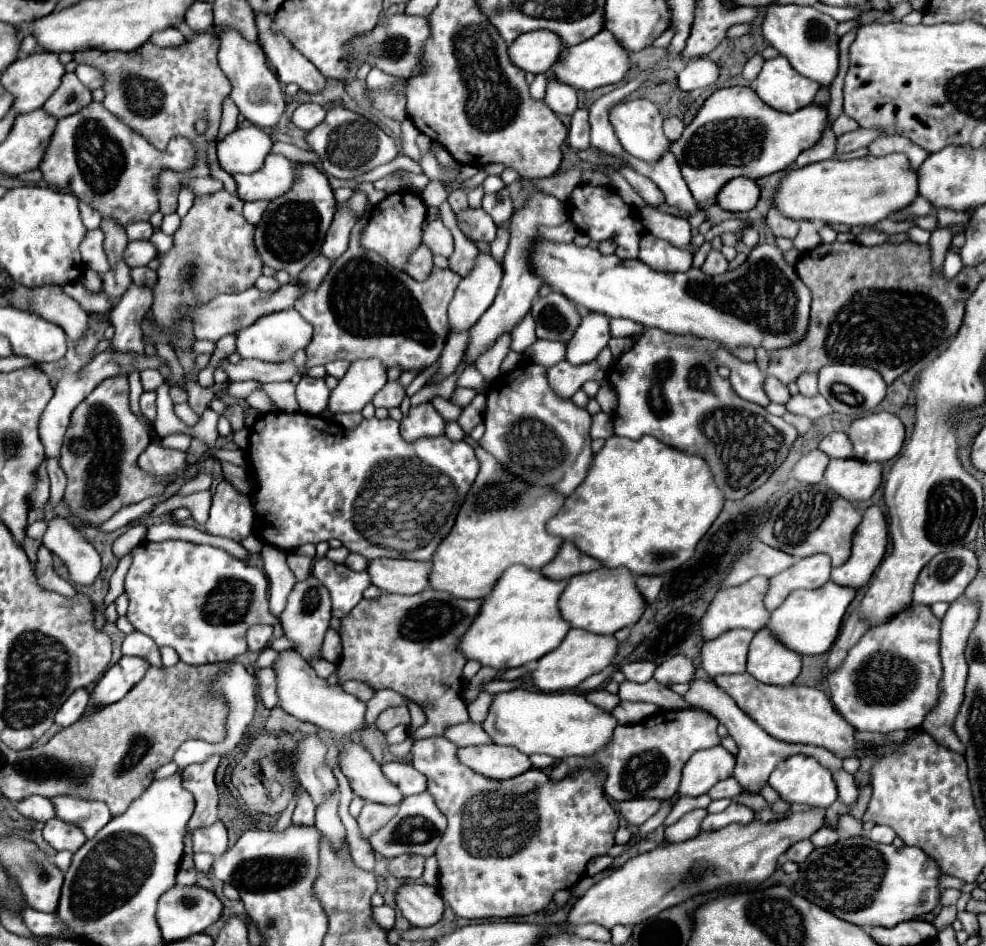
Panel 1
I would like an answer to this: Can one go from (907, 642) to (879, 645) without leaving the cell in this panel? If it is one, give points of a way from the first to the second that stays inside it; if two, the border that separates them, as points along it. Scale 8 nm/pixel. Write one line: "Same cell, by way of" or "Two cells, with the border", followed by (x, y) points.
Same cell, by way of (893, 648)

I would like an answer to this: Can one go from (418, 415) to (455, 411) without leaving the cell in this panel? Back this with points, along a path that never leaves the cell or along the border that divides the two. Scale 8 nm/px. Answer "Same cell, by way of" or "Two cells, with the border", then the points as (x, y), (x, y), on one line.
Two cells, with the border (429, 402), (432, 404), (432, 406), (434, 406), (434, 408), (442, 416), (442, 418), (446, 420), (446, 422)

